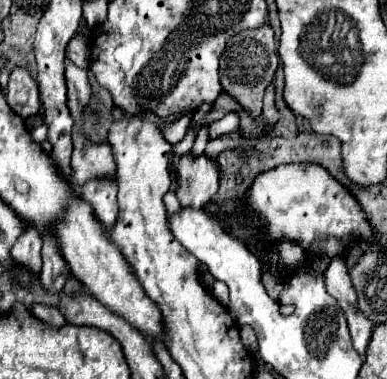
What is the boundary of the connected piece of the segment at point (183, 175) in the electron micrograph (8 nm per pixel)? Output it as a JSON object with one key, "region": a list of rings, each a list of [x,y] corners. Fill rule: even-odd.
{"region":[[[192,151],[184,153],[184,155],[174,155],[172,157],[172,167],[174,167],[174,173],[172,173],[172,183],[174,183],[174,191],[180,199],[180,205],[182,207],[192,207],[192,209],[204,209],[206,203],[212,201],[212,197],[216,195],[218,187],[220,187],[220,165],[214,157],[208,157],[208,155],[194,155]]]}

